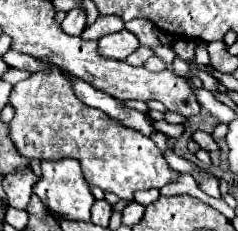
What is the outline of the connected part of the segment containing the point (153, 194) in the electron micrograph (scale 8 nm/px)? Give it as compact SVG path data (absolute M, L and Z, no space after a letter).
M152 188L147 190L144 194L141 194L141 191L137 191L134 194L134 200L144 206L148 206L149 204L155 202L160 195L160 190Z

